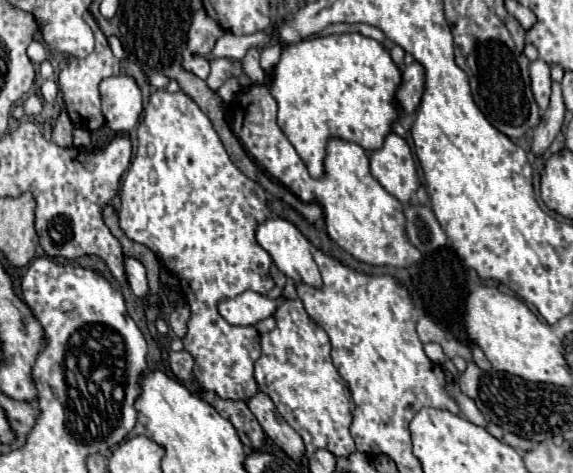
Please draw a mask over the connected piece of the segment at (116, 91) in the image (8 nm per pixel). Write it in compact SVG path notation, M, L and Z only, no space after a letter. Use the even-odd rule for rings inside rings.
M110 76L100 84L102 114L114 134L130 132L142 112L142 92L130 76Z

